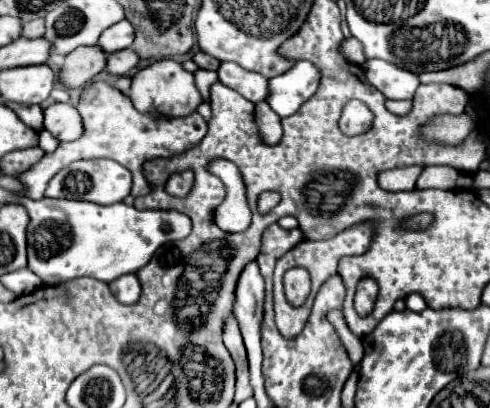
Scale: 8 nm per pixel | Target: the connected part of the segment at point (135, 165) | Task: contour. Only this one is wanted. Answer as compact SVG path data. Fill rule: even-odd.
M91 82L83 88L81 100L77 104L77 110L85 124L85 134L75 142L61 142L61 146L45 154L41 162L31 166L25 174L19 176L19 180L27 186L25 196L39 200L45 196L45 188L49 180L77 160L89 160L89 158L111 158L125 166L133 174L133 196L145 196L151 192L151 184L143 176L143 164L155 158L173 158L181 152L191 150L197 146L203 136L207 134L207 122L193 112L185 118L151 118L147 114L141 114L133 108L131 100L119 92L115 86L109 86L107 82Z

